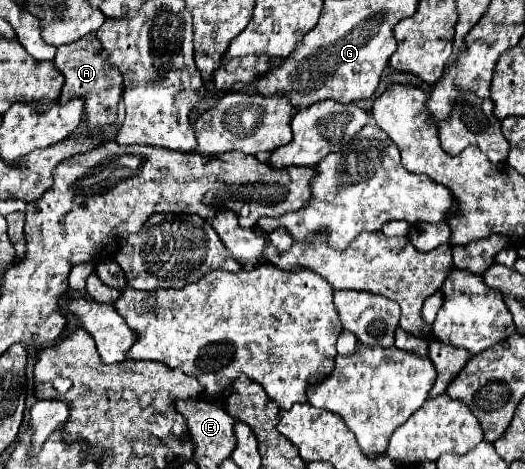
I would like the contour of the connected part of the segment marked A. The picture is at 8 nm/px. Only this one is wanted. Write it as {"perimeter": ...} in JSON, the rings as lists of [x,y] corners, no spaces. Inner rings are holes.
{"perimeter":[[[88,33],[86,37],[78,39],[76,43],[58,47],[54,65],[66,79],[58,101],[62,105],[66,105],[70,99],[82,97],[86,127],[90,133],[98,133],[100,129],[106,129],[108,125],[116,123],[116,115],[118,115],[116,109],[118,109],[118,101],[122,99],[122,73],[114,65],[110,65],[108,53],[100,45],[100,41],[94,33]]]}

